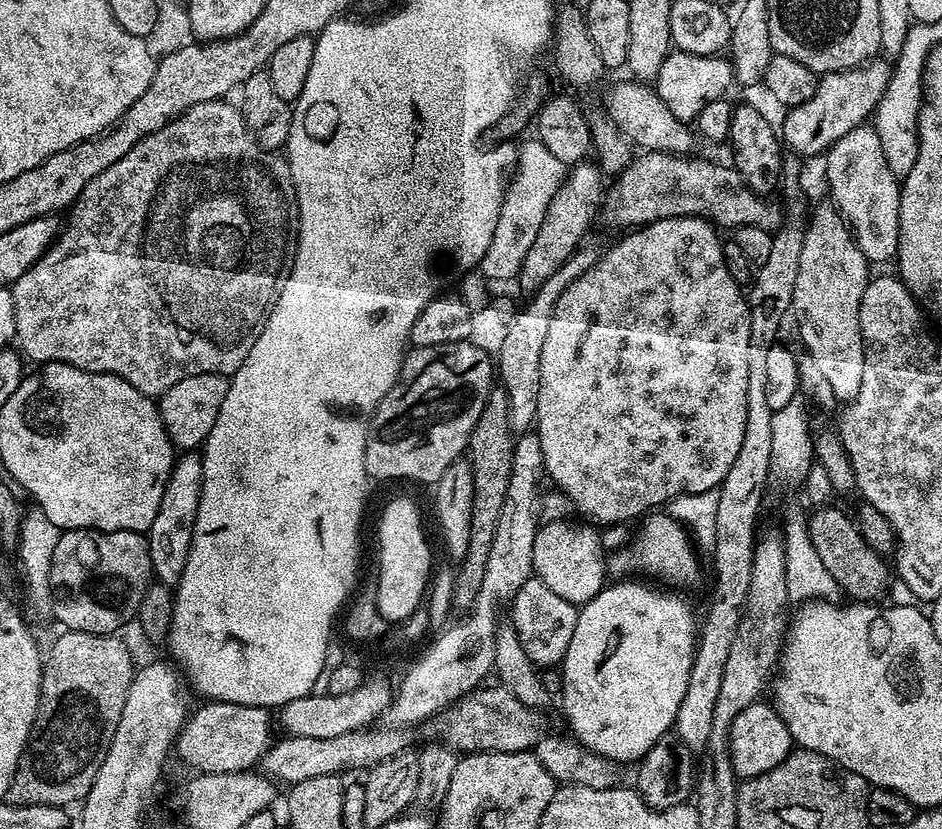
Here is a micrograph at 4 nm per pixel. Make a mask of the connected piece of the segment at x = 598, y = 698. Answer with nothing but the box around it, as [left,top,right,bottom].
[562,578,698,762]

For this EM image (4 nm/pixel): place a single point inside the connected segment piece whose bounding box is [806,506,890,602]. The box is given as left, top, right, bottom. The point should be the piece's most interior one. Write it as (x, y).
(859, 571)

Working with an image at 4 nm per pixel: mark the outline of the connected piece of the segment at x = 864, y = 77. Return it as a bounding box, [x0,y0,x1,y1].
[782,58,893,157]

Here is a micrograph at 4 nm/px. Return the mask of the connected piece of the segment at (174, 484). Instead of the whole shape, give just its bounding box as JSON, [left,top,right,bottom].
[146,450,204,586]

